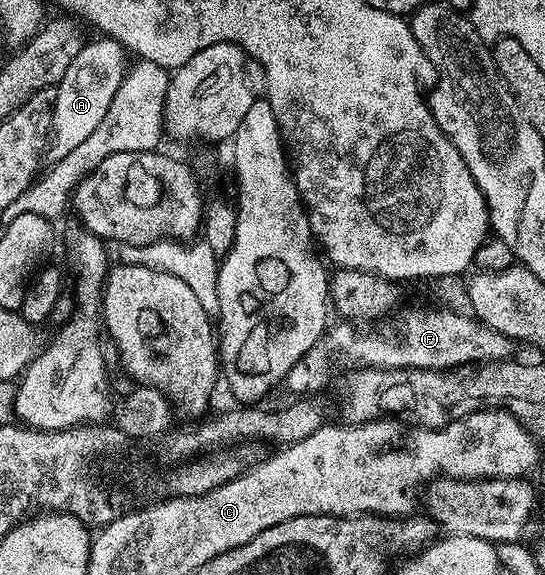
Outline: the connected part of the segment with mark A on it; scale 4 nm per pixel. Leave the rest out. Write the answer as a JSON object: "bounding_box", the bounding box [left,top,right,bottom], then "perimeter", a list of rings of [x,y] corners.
{"bounding_box":[46,37,128,162],"perimeter":[[[98,37],[90,43],[85,42],[66,69],[66,74],[56,86],[55,105],[52,110],[52,133],[46,148],[49,162],[61,160],[75,146],[86,141],[106,115],[121,81],[127,74],[128,60],[126,49],[116,39]]]}

